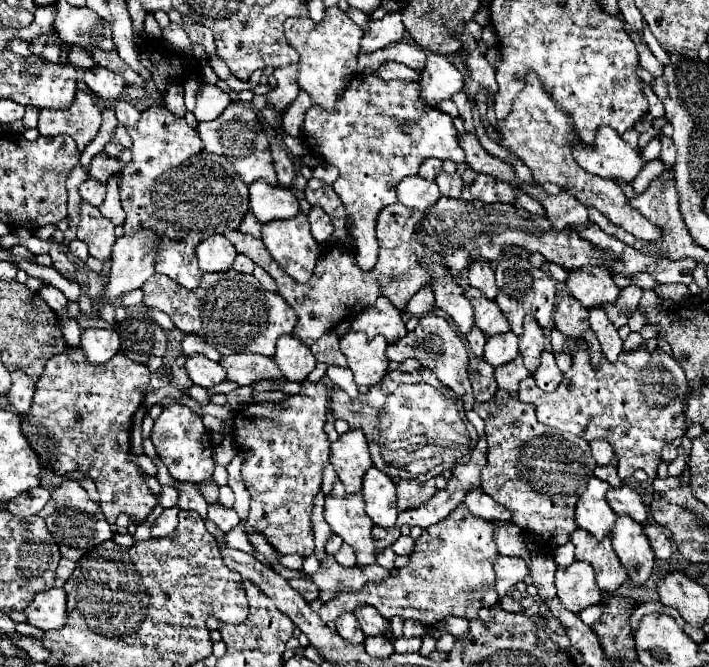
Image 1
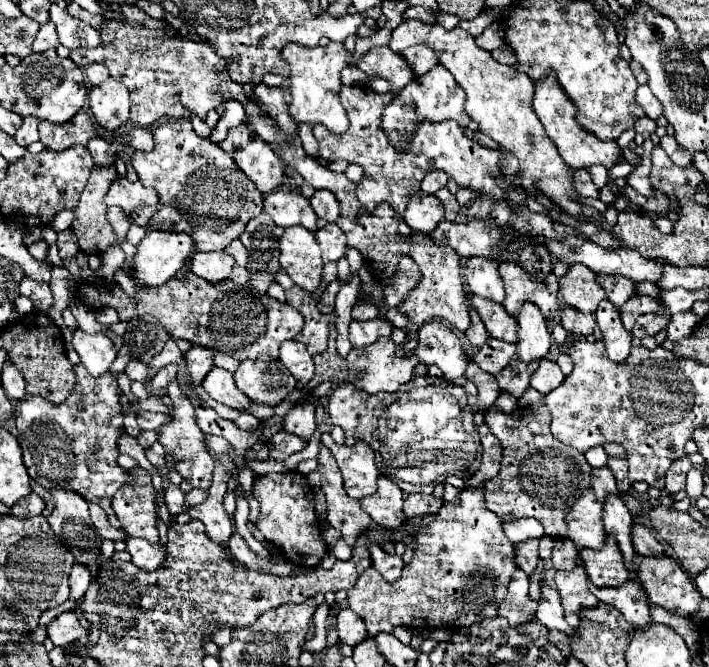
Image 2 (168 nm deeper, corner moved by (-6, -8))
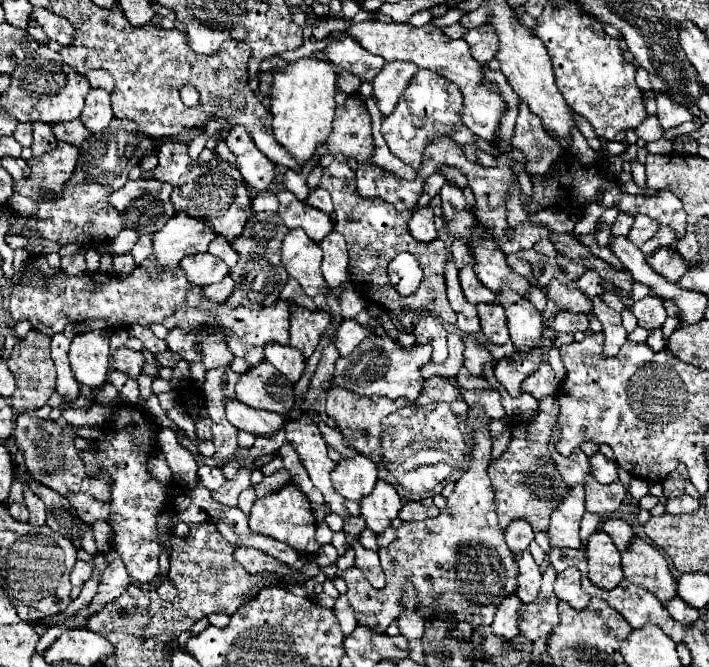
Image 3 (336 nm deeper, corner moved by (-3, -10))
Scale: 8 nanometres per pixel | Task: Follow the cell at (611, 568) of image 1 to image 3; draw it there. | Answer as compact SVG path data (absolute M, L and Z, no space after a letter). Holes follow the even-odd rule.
M594 532L588 538L586 560L588 560L588 578L598 588L610 590L624 578L622 564L620 564L620 552L612 544L606 532Z

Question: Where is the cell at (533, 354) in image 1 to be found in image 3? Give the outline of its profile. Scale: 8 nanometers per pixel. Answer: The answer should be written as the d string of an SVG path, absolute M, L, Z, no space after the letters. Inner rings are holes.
M504 288L504 296L498 300L508 318L510 340L520 354L528 354L542 342L542 316L532 302L522 298L518 292Z

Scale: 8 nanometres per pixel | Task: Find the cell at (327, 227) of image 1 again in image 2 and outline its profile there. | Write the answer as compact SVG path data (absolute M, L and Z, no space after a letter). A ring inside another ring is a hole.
M327 224L315 232L317 242L323 250L323 262L337 262L347 252L347 238L345 232L337 224Z

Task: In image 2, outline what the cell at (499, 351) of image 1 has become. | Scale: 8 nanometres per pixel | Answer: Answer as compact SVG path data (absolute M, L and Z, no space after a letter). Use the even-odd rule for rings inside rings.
M489 338L473 356L473 362L489 374L499 374L515 354L515 344L507 344L503 340Z

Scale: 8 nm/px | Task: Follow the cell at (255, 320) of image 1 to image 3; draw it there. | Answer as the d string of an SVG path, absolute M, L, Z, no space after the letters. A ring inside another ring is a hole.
M30 258L20 284L12 288L10 314L16 322L30 320L34 330L54 336L62 332L68 322L102 318L110 328L128 328L132 324L164 324L168 330L180 328L190 334L202 326L218 326L224 334L228 350L240 356L250 366L258 366L264 360L264 348L268 342L290 342L290 312L288 302L276 300L260 310L246 306L230 308L226 302L210 302L200 286L188 284L184 272L156 272L154 264L136 266L128 276L112 276L104 272L86 272L82 276L68 276L62 270L48 266L46 258Z

